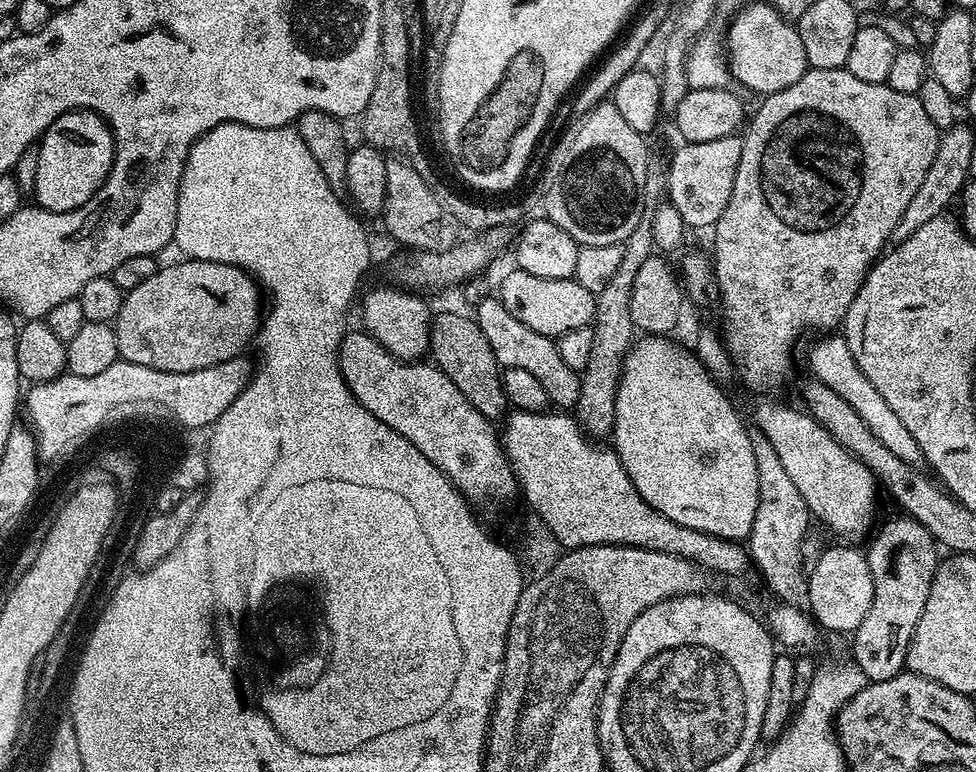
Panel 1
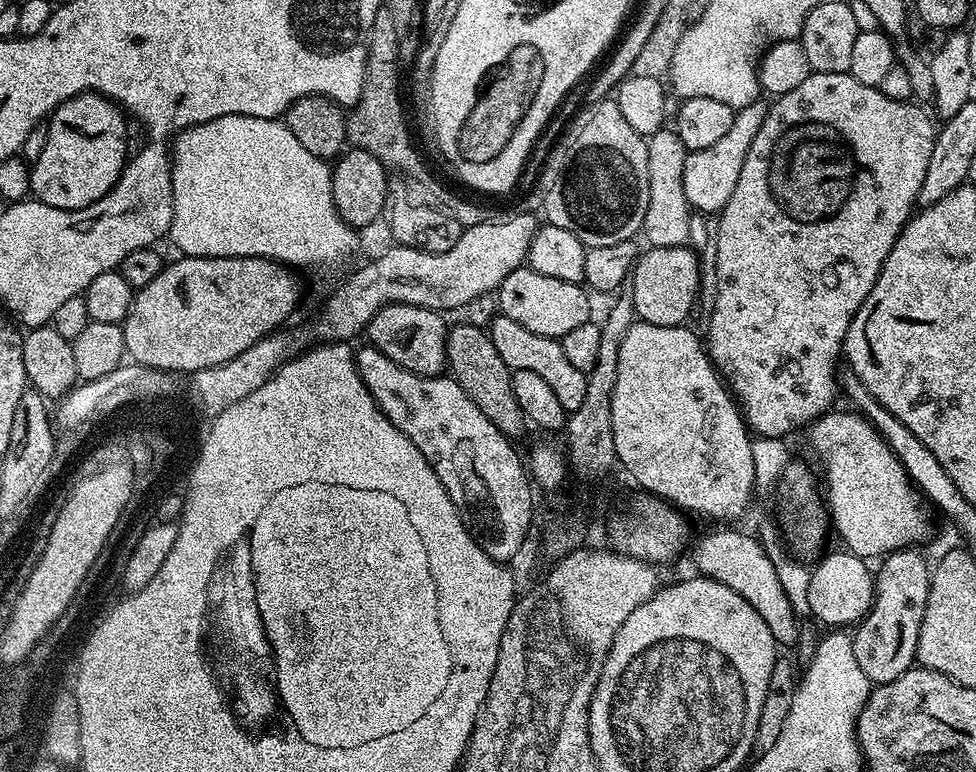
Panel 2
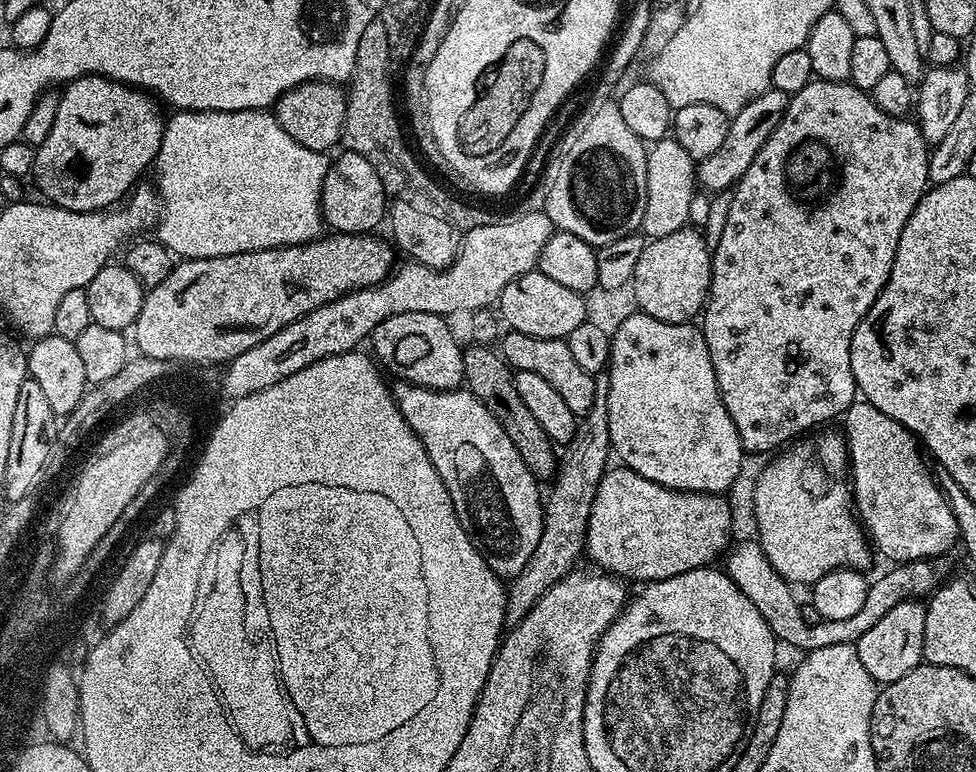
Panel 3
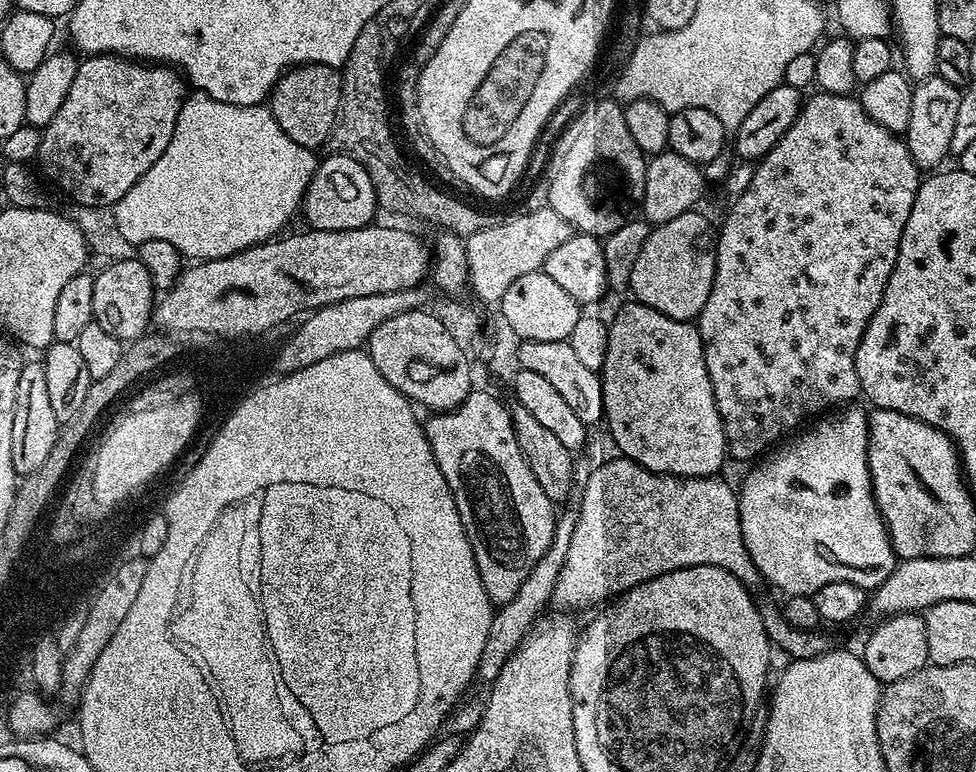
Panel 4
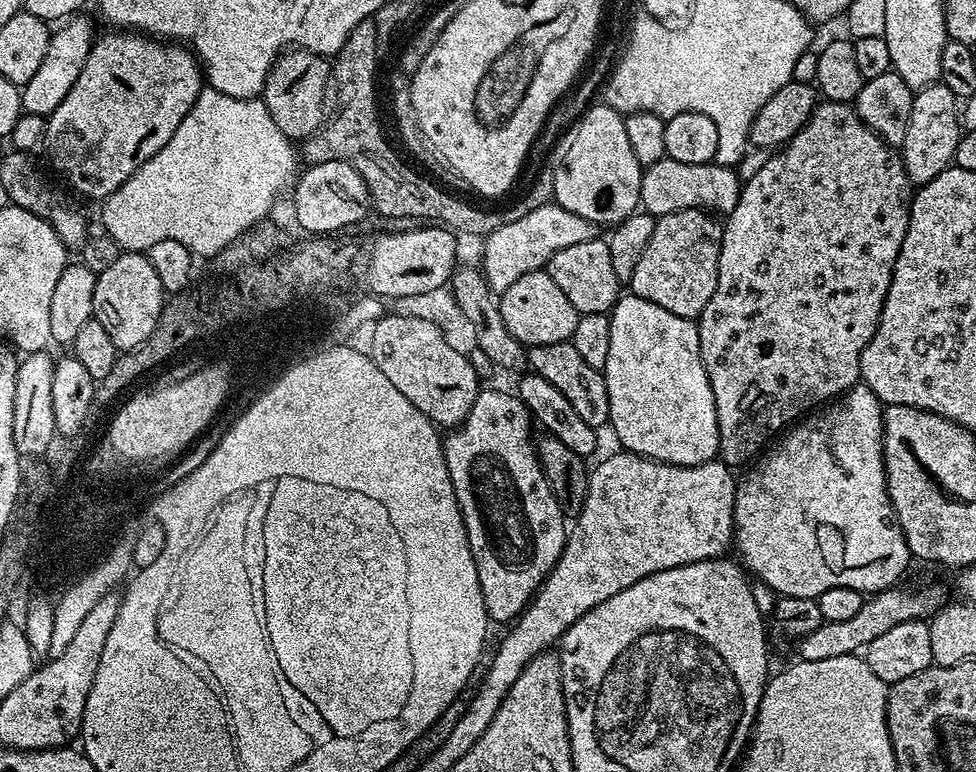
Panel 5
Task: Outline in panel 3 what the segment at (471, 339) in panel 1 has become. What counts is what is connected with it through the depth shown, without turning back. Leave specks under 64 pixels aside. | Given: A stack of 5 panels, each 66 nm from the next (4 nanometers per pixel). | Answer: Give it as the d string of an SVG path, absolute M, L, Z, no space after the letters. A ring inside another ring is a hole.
M479 343L463 349L464 354L464 384L467 391L472 392L498 418L502 430L514 442L518 454L522 454L522 462L532 471L537 481L548 482L556 475L558 467L558 452L554 447L552 439L542 430L542 425L534 419L534 414L530 414L527 406L522 406L522 398L518 394L516 377L513 369L504 363L503 356L499 351Z

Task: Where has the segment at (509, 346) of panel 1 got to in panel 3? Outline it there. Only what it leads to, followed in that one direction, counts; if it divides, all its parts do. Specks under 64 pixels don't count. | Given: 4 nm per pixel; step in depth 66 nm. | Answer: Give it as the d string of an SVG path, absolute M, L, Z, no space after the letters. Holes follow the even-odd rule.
M508 330L499 341L498 351L509 368L516 372L530 370L530 374L539 374L544 381L550 382L550 386L558 390L559 396L565 400L566 406L570 406L570 410L577 418L586 415L590 406L594 406L596 377L586 374L586 370L578 366L578 362L570 355L567 339L543 340L530 334Z

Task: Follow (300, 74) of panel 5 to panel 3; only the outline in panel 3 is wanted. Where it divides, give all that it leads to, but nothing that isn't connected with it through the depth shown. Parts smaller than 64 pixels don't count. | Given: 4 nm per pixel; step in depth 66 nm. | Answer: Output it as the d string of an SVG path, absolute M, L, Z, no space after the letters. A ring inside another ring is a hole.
M307 80L283 92L275 102L274 115L277 122L294 138L294 142L302 142L306 150L327 153L328 148L341 143L346 122L346 102L348 97L339 83L330 80Z

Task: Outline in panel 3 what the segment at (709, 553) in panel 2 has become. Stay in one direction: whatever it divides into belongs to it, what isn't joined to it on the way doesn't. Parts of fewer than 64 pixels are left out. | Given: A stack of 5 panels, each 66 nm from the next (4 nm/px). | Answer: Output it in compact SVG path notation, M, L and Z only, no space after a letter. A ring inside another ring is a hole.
M755 539L744 540L741 544L733 543L726 559L728 559L726 571L729 578L736 583L738 590L742 590L742 594L746 594L746 598L750 598L750 602L754 602L766 626L770 626L773 637L779 643L781 640L782 643L789 644L792 648L801 648L801 653L804 654L831 644L855 645L856 640L862 638L862 634L866 634L866 630L870 630L870 626L874 626L878 618L882 618L887 611L894 610L898 602L927 598L942 583L940 572L932 565L935 563L931 559L906 560L889 567L892 569L885 576L880 576L877 580L873 579L869 583L866 602L862 602L862 607L852 617L841 620L820 620L815 622L816 624L808 624L799 602L792 597L793 589L788 586L776 588L778 577L775 568Z

